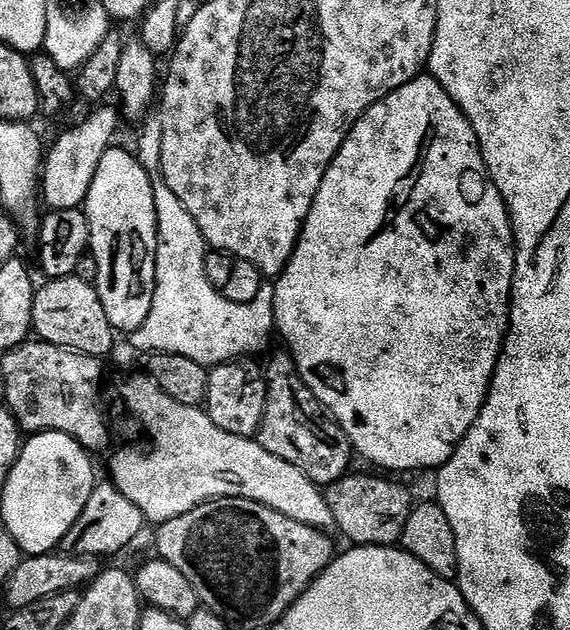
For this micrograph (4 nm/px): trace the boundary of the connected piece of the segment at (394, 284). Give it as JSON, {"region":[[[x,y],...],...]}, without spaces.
{"region":[[[428,75],[416,77],[414,81],[407,82],[403,87],[391,91],[379,103],[375,103],[368,111],[353,124],[353,130],[347,135],[343,147],[335,155],[335,159],[327,167],[327,175],[323,175],[323,183],[319,183],[319,191],[311,203],[311,211],[301,228],[301,237],[297,240],[295,251],[287,263],[287,267],[281,272],[280,277],[276,278],[275,288],[273,290],[273,320],[275,322],[276,332],[281,333],[285,340],[284,348],[293,357],[293,362],[297,368],[298,375],[307,383],[307,387],[319,399],[319,403],[329,412],[330,417],[340,425],[341,430],[347,434],[349,441],[353,444],[354,450],[361,453],[367,460],[378,465],[378,470],[389,471],[385,469],[430,469],[436,471],[442,465],[451,459],[451,455],[457,450],[457,445],[471,431],[475,419],[479,419],[479,411],[485,405],[485,400],[489,394],[489,384],[493,382],[493,372],[497,370],[497,360],[501,358],[501,349],[505,346],[505,335],[509,331],[509,300],[513,294],[513,276],[515,275],[515,263],[517,262],[517,242],[513,236],[513,224],[509,218],[509,208],[505,206],[503,195],[495,187],[495,183],[490,179],[489,172],[485,166],[485,160],[481,154],[481,148],[477,142],[475,131],[471,123],[463,115],[463,111],[443,91],[443,87],[436,79]]]}

